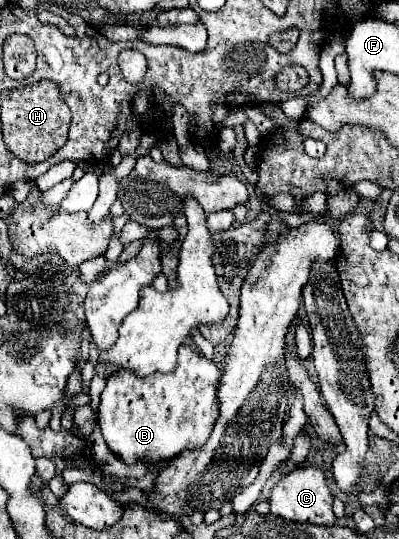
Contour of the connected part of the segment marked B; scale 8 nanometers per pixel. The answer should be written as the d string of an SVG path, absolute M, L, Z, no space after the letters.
M184 343L178 349L176 369L166 375L154 373L140 379L130 371L122 371L118 377L108 379L98 407L98 425L108 449L126 465L134 465L138 461L170 461L182 451L202 447L218 417L216 389L220 373L220 367Z

